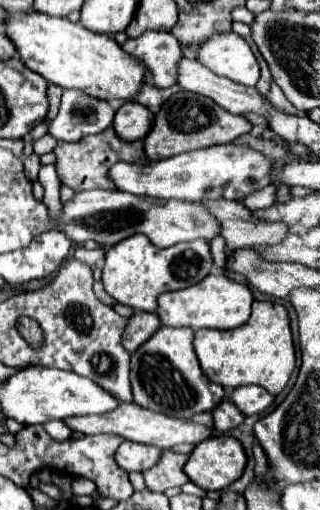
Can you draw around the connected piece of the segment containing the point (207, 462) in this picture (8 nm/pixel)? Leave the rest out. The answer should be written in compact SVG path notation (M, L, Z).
M221 435L209 437L199 443L189 461L185 463L185 475L205 491L223 491L243 475L247 457L241 443L235 437Z

